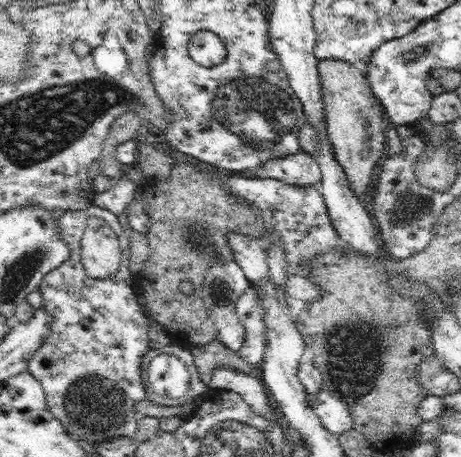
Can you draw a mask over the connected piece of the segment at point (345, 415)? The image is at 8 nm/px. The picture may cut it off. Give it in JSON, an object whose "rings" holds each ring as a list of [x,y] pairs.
{"rings":[[[324,387],[319,391],[315,404],[312,406],[323,427],[333,435],[343,435],[353,429],[353,418],[349,407],[343,399],[333,395]]]}

